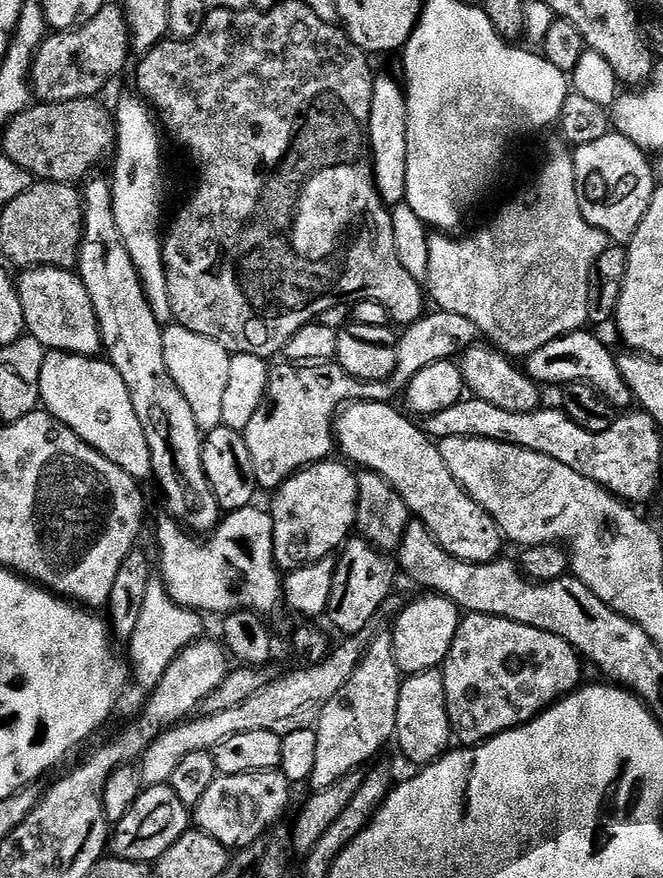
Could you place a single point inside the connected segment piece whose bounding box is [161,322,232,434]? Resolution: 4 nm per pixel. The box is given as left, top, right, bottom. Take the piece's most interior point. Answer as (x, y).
(199, 367)

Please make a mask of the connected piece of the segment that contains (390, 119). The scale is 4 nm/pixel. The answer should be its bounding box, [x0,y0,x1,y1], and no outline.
[368,75,408,206]

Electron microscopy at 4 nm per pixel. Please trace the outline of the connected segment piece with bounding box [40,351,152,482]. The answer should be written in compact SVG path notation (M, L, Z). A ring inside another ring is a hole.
M49 351L42 362L40 403L55 420L74 430L82 442L98 450L114 466L126 470L126 474L140 482L152 476L152 459L142 422L134 414L134 402L130 402L122 374L107 359Z

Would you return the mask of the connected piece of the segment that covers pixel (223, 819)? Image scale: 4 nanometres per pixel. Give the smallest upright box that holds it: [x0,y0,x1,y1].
[194,769,293,850]

